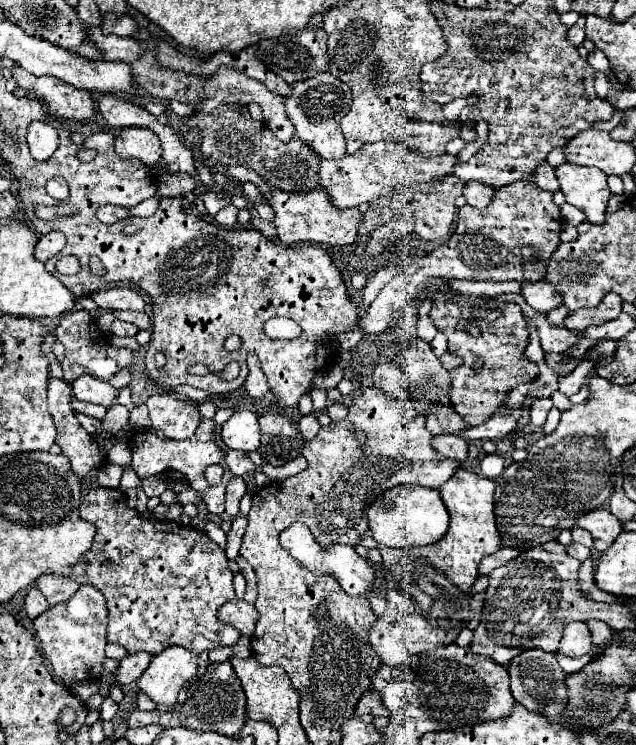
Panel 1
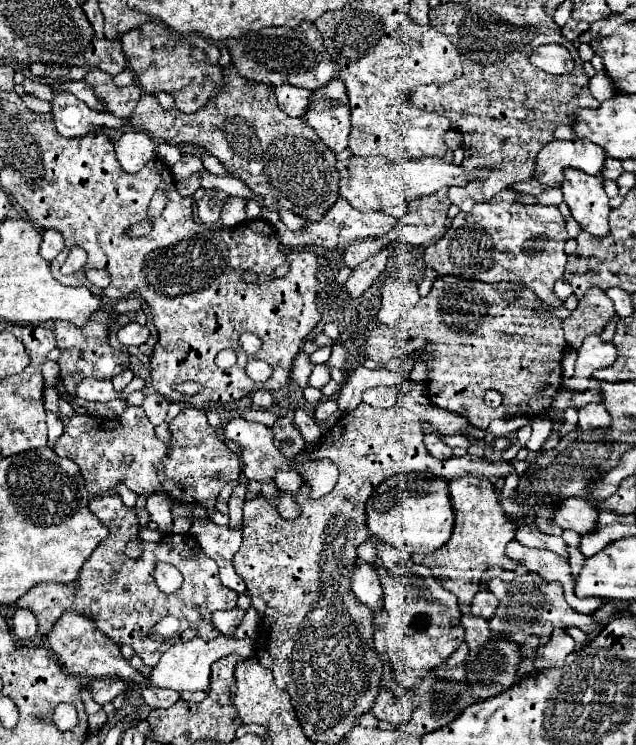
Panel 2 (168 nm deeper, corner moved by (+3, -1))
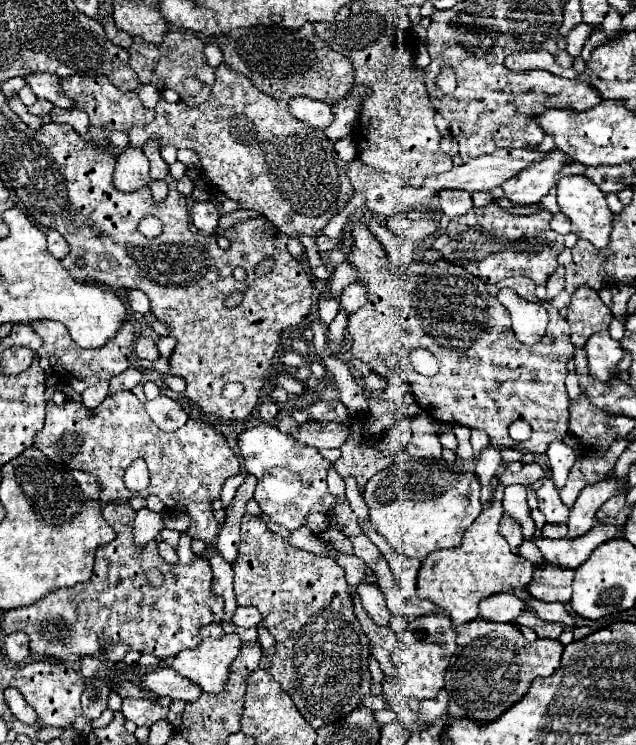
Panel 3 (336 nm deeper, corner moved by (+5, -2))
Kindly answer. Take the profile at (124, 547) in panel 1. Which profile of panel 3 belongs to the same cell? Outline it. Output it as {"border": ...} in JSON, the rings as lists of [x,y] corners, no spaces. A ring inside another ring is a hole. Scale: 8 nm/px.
{"border":[[[112,502],[102,506],[104,520],[114,528],[116,538],[110,544],[104,544],[96,550],[96,562],[92,570],[92,578],[88,582],[76,584],[72,588],[58,588],[56,592],[50,592],[40,600],[40,604],[30,604],[22,608],[12,608],[4,614],[2,626],[4,632],[10,634],[14,630],[24,630],[30,636],[30,652],[44,656],[44,658],[60,658],[66,664],[74,664],[80,654],[96,654],[106,652],[110,660],[122,660],[126,652],[146,652],[160,660],[166,660],[170,656],[176,656],[176,652],[184,648],[196,648],[200,644],[200,628],[210,622],[220,622],[224,616],[224,600],[216,594],[212,594],[212,568],[210,562],[202,556],[196,556],[192,564],[178,566],[168,564],[160,558],[156,550],[156,542],[148,542],[144,550],[134,550],[132,546],[132,520],[134,510],[128,504]],[[152,568],[158,568],[164,576],[162,586],[152,586],[148,580],[148,572]]]}

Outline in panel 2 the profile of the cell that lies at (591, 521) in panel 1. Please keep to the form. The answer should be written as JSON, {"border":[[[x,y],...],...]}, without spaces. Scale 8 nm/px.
{"border":[[[578,497],[560,499],[558,511],[552,517],[552,521],[558,523],[562,529],[574,529],[580,535],[590,533],[596,525],[596,519],[598,519],[598,509]]]}

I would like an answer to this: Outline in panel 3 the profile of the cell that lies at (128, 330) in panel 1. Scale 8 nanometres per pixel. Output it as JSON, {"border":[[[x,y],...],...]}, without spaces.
{"border":[[[138,336],[136,342],[134,342],[134,352],[138,358],[146,358],[150,362],[154,362],[160,354],[156,350],[156,344],[152,338],[144,338],[144,336]]]}

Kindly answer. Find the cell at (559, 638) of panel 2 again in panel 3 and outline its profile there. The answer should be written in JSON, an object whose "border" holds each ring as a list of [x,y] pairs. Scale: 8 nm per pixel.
{"border":[[[484,618],[456,626],[458,648],[446,672],[446,688],[450,694],[448,712],[454,718],[468,716],[474,720],[494,720],[520,700],[536,676],[550,676],[560,666],[564,646],[558,640],[540,638],[526,642],[518,626],[498,624]]]}

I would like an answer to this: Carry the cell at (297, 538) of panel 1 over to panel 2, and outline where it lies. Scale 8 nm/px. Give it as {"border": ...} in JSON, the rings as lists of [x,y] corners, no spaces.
{"border":[[[358,563],[354,567],[352,577],[352,591],[354,595],[372,611],[380,611],[384,607],[384,591],[376,571],[368,563]]]}

